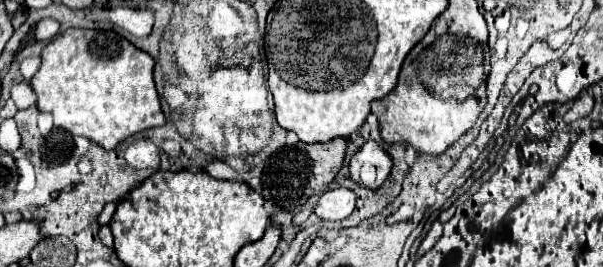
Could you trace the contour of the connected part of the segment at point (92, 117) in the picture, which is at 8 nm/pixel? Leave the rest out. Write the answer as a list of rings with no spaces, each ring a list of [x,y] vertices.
[[[67,29],[51,39],[41,53],[41,67],[31,79],[31,87],[37,95],[37,109],[51,113],[55,127],[69,131],[71,135],[87,137],[89,141],[111,151],[127,137],[145,131],[149,127],[165,125],[159,95],[153,83],[153,57],[115,31],[101,29]]]

